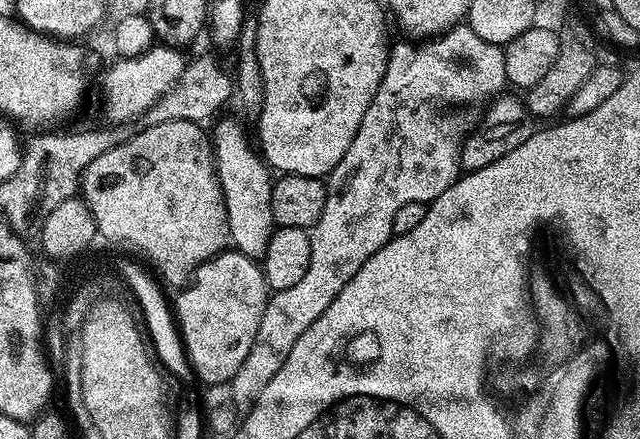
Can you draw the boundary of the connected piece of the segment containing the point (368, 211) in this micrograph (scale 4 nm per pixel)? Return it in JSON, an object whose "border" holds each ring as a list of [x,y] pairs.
{"border":[[[469,25],[453,26],[441,36],[423,44],[403,41],[395,46],[393,43],[380,88],[372,104],[368,104],[368,112],[364,112],[364,120],[360,120],[360,128],[352,144],[348,144],[344,160],[340,160],[340,164],[336,164],[336,168],[325,179],[324,212],[310,230],[312,260],[308,264],[308,272],[304,272],[304,277],[293,288],[273,291],[267,297],[254,347],[229,381],[239,412],[249,412],[253,408],[260,392],[268,388],[268,380],[272,380],[272,376],[280,372],[280,364],[288,360],[292,344],[296,344],[296,340],[300,340],[300,336],[304,336],[304,332],[316,324],[328,304],[340,296],[340,288],[344,288],[344,284],[348,284],[348,280],[352,280],[352,276],[364,268],[368,256],[376,256],[376,252],[380,252],[380,248],[390,241],[394,234],[392,219],[396,217],[396,208],[404,208],[404,204],[413,202],[435,202],[452,183],[458,181],[460,147],[468,134],[466,126],[475,127],[491,99],[505,91],[502,89],[507,89],[503,47],[488,40],[480,40],[480,36],[476,36]]]}

